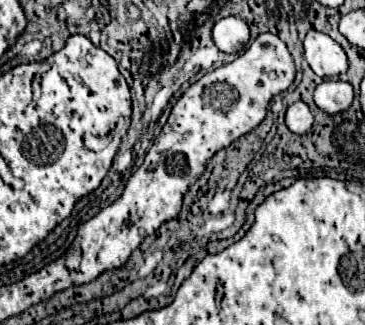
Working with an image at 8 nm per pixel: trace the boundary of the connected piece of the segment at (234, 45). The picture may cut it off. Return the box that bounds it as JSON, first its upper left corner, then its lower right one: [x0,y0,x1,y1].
[213,16,251,54]

